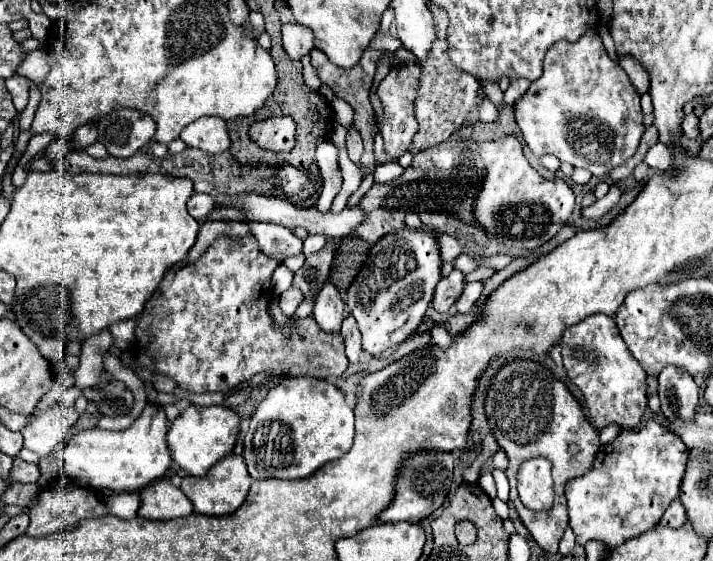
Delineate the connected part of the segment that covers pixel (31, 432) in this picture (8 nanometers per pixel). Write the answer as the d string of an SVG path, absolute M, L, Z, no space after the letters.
M54 407L36 419L30 421L28 427L22 429L24 447L38 453L40 457L54 451L54 447L66 437L70 425L74 425L78 413L74 407Z

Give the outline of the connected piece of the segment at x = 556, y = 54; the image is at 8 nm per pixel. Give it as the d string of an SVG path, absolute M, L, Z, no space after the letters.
M590 29L576 43L562 41L548 49L542 77L530 83L526 95L514 105L514 113L524 141L536 157L550 153L560 161L590 171L594 177L604 177L610 169L624 165L636 153L646 129L642 123L640 95L630 85L626 73L622 73L622 67L608 57L602 39L594 29Z

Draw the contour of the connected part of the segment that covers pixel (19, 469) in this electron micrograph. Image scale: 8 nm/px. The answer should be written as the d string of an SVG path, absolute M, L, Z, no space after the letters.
M14 457L14 465L12 465L12 471L10 471L10 483L36 483L40 477L40 471L38 471L38 465L32 465L32 463L26 463L22 461L20 457Z

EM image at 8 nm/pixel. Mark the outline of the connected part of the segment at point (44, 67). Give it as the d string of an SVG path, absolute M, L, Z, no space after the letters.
M34 49L24 57L16 75L24 75L40 85L42 77L46 77L46 71L50 71L50 55L46 55L44 49Z

